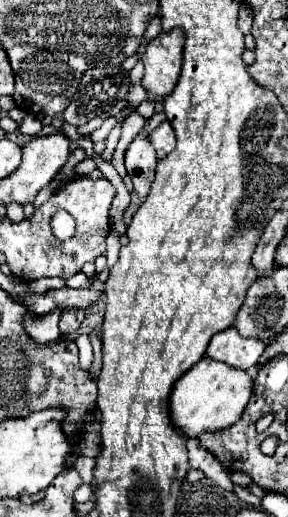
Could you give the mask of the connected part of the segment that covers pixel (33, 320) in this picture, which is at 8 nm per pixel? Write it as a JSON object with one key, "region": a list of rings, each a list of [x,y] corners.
{"region":[[[26,310],[24,328],[26,328],[26,334],[36,344],[46,344],[46,342],[52,342],[52,340],[60,338],[58,320],[60,320],[60,310],[54,310],[50,314],[46,314],[46,316],[38,316],[32,310]]]}

